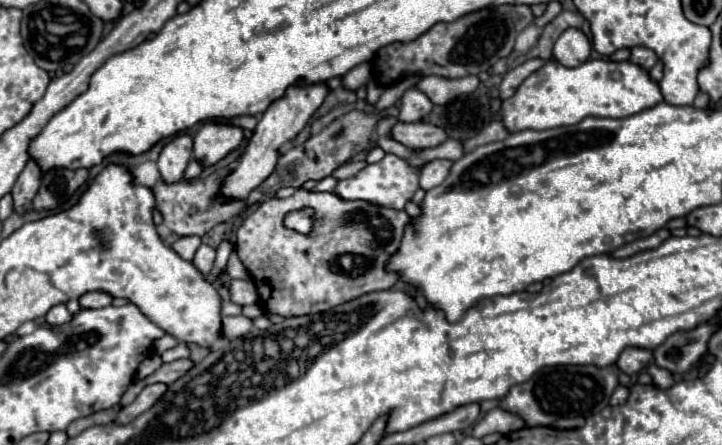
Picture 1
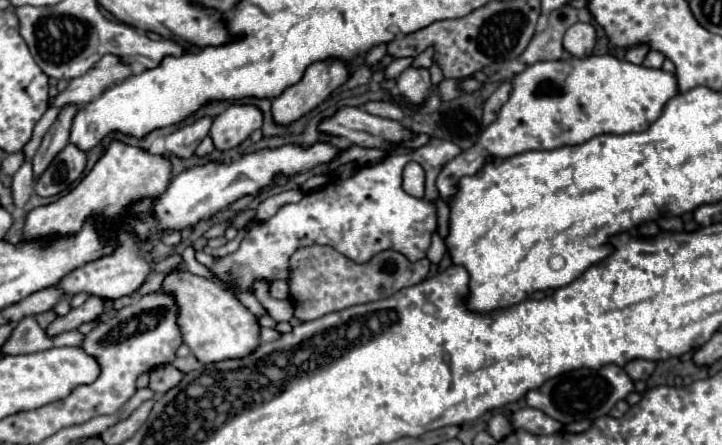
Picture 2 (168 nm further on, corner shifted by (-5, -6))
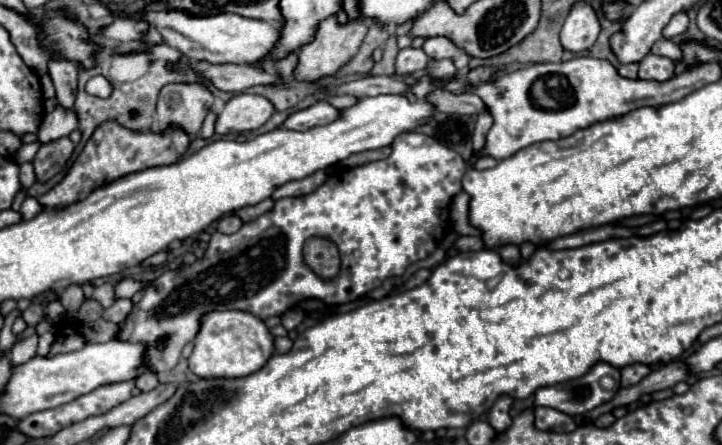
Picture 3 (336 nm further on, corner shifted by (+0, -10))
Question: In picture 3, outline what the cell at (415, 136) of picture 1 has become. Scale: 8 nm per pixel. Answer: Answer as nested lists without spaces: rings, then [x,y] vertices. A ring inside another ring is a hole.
[[[320,100],[304,110],[296,110],[292,112],[284,122],[282,128],[290,128],[290,130],[306,130],[306,128],[314,128],[318,124],[330,124],[330,120],[334,120],[338,116],[338,110],[334,106],[330,106],[328,102]]]

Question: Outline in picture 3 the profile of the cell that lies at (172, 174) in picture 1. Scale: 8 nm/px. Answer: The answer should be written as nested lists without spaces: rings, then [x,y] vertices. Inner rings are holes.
[[[200,82],[166,84],[158,94],[154,126],[164,130],[170,124],[176,124],[190,136],[196,136],[212,102],[214,94]]]

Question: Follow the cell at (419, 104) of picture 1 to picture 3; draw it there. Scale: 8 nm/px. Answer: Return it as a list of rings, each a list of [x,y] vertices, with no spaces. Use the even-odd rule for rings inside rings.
[[[402,48],[398,50],[398,56],[396,56],[396,74],[410,74],[414,70],[424,70],[426,64],[428,64],[428,56],[422,48]]]

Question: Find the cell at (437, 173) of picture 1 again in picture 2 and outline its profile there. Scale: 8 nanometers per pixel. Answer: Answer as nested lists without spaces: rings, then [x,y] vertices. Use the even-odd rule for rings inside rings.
[[[593,54],[583,60],[565,58],[537,62],[517,74],[511,82],[513,92],[497,120],[485,128],[473,148],[461,152],[441,168],[437,190],[443,200],[455,192],[459,178],[479,172],[487,156],[505,158],[529,150],[553,150],[567,144],[581,144],[591,136],[599,136],[599,132],[643,132],[659,118],[665,102],[677,94],[675,74],[635,66],[611,54]]]

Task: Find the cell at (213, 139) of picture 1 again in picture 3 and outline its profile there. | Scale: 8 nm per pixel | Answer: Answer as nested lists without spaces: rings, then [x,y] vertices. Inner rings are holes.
[[[236,94],[230,98],[216,120],[218,134],[240,134],[260,128],[272,114],[274,104],[260,94]]]

